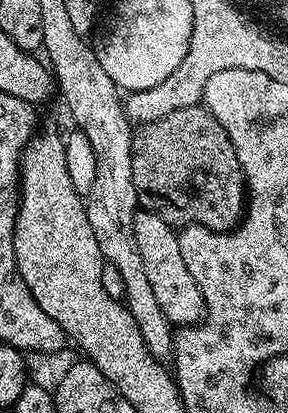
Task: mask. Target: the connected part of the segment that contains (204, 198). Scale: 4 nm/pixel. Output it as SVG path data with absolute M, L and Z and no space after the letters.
M203 105L181 108L161 116L161 120L144 122L134 131L131 140L133 160L133 188L139 197L139 205L144 210L161 216L170 226L204 226L210 230L230 232L240 225L245 213L247 199L247 179L237 160L237 152L221 124Z

